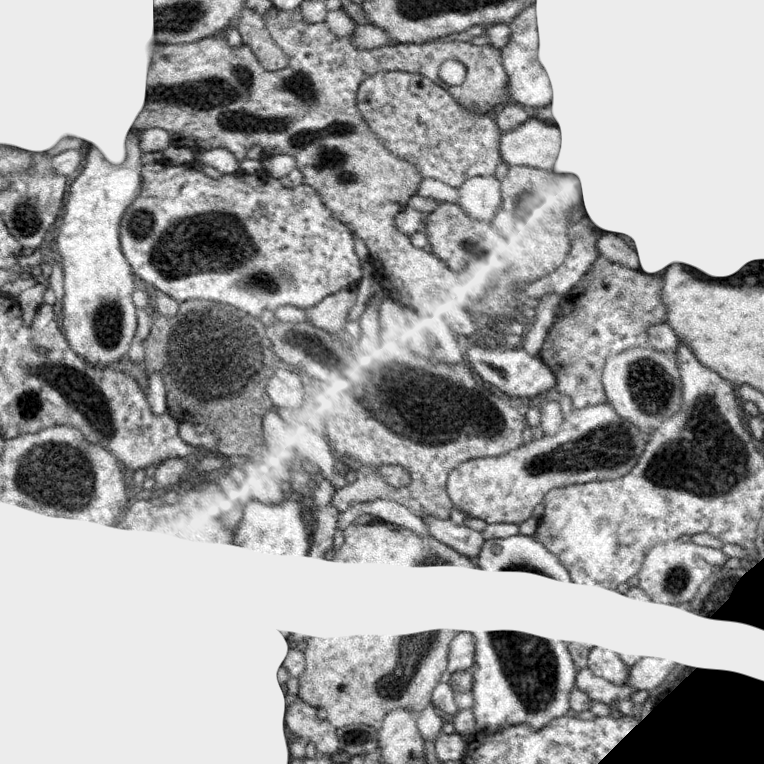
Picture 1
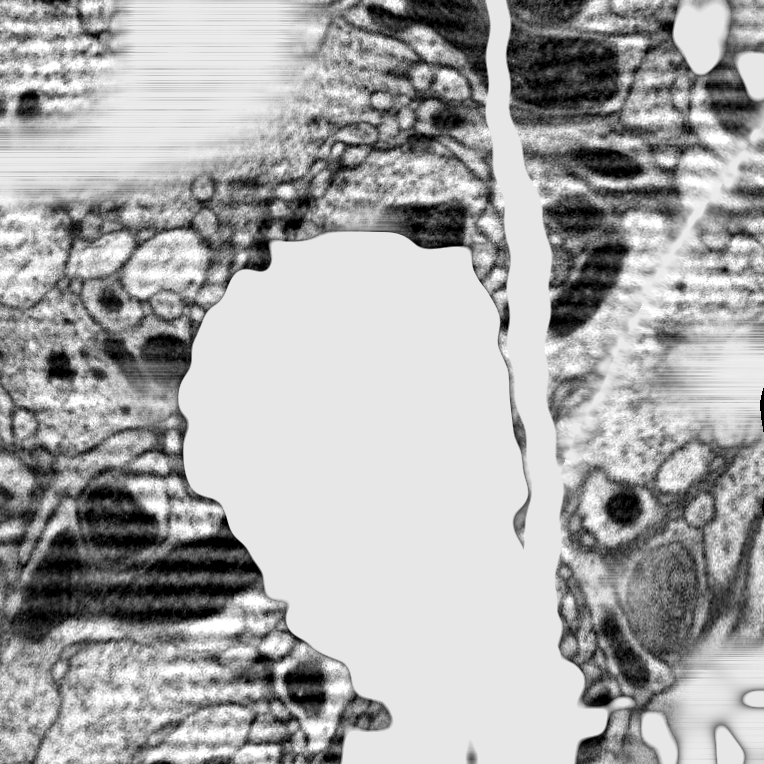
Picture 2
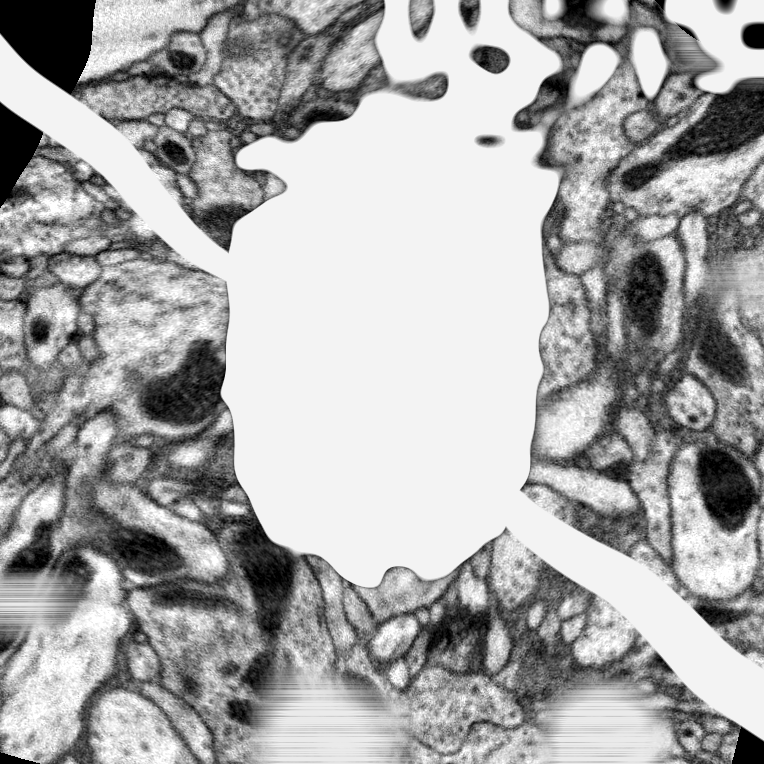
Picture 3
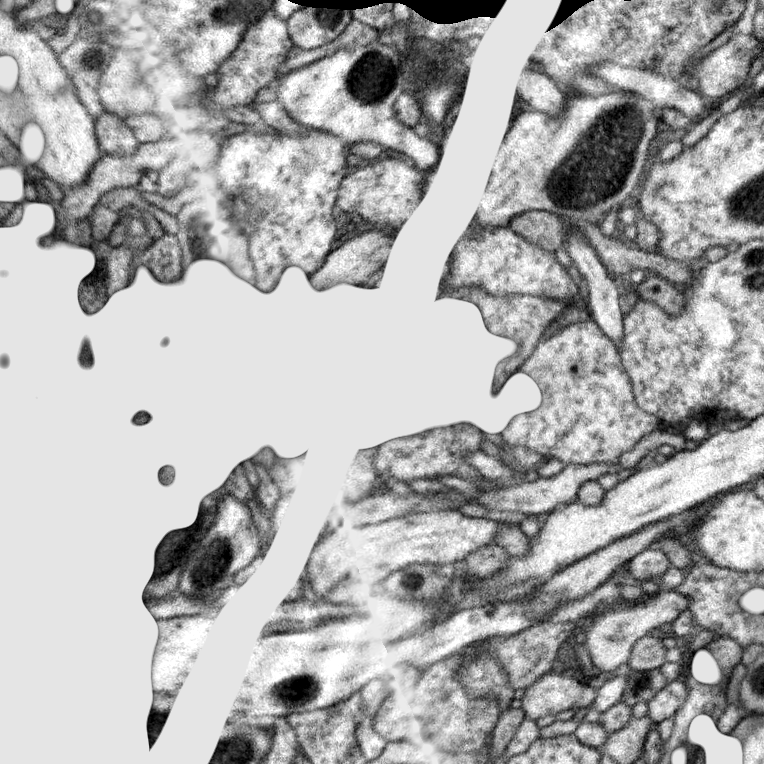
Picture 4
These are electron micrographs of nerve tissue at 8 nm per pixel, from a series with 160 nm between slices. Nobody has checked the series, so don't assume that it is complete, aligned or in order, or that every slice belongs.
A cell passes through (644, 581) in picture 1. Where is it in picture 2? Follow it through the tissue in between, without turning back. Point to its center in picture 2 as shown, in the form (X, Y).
(217, 732)

